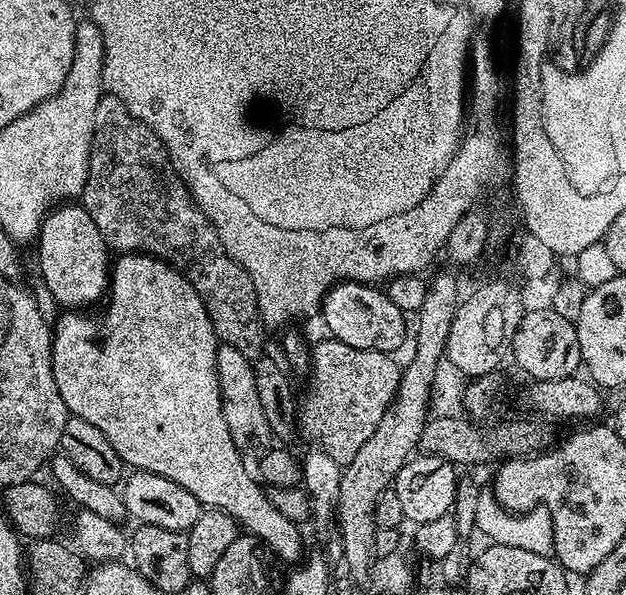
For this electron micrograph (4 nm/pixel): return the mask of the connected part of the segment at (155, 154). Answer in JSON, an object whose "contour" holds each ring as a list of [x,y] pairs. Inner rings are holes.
{"contour":[[[104,96],[96,108],[88,180],[80,204],[100,228],[111,251],[118,250],[114,252],[119,255],[151,254],[179,270],[196,288],[196,296],[204,300],[219,343],[244,352],[251,360],[263,353],[262,341],[268,330],[262,324],[252,276],[228,256],[216,228],[190,197],[156,132],[113,96]]]}

